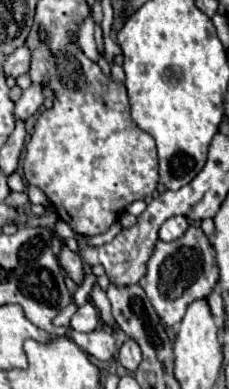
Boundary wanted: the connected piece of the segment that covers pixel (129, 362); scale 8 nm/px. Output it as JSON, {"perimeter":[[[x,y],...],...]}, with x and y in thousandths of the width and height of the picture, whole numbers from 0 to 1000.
{"perimeter":[[[559,869],[559,874],[533,884],[524,910],[515,910],[515,931],[524,931],[550,951],[568,951],[568,956],[585,956],[585,951],[603,946],[603,936],[620,931],[611,889],[603,889],[576,869]]]}

